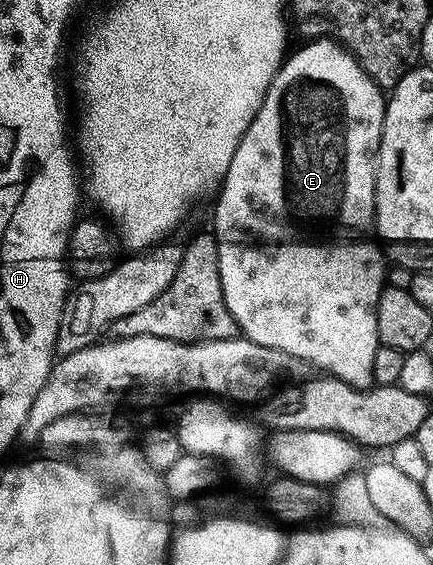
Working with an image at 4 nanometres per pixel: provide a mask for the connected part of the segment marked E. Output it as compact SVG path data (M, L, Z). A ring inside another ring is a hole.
M309 41L297 54L287 55L284 65L272 79L266 96L250 128L246 128L234 152L234 160L230 160L230 168L215 195L217 198L214 233L218 244L222 296L226 300L226 308L230 308L230 316L234 316L238 324L240 334L254 340L254 344L278 348L290 356L298 356L313 367L321 366L324 369L321 371L327 372L333 378L342 379L346 384L357 386L359 390L367 390L373 385L374 352L381 346L376 305L386 287L386 269L384 270L384 258L376 247L377 239L372 233L376 221L376 152L380 149L385 105L385 91L364 71L359 60L348 53L339 42Z

